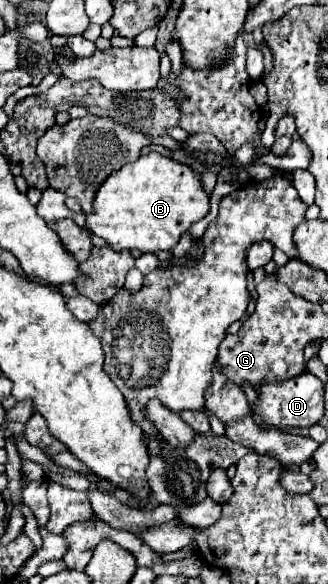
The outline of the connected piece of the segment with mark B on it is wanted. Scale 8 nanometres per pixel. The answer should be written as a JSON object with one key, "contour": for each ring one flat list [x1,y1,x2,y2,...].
{"contour":[[152,151,138,161,124,165,124,169,112,173,102,183,94,199,94,213,86,215,86,225,114,251,140,249,142,253,154,253,172,249,180,241,180,235,188,231,192,223,204,219,208,211,210,195,204,193,200,175,188,165,170,161]]}

